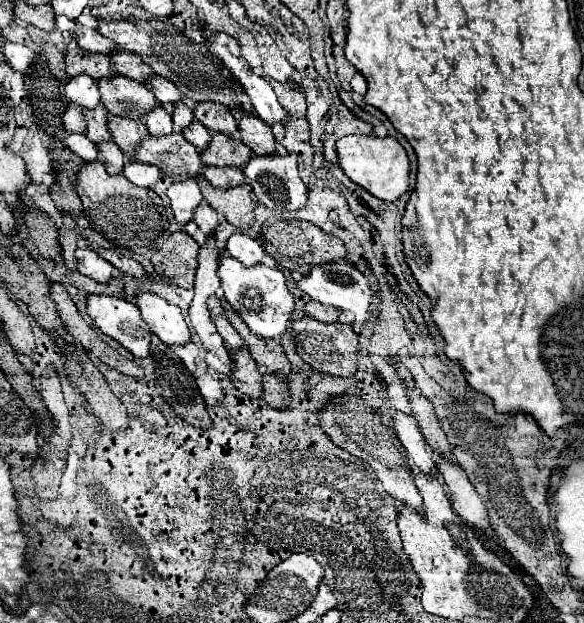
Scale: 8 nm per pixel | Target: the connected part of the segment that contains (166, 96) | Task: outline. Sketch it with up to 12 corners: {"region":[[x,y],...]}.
{"region":[[152,75],[148,83],[156,99],[166,103],[178,103],[182,93],[174,83],[160,75]]}

